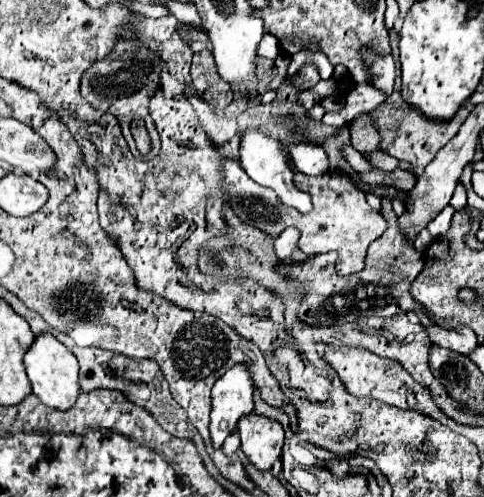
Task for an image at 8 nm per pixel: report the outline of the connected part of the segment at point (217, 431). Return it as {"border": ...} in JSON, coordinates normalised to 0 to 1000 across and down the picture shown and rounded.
{"border":[[[510,730],[481,734],[440,775],[436,827],[436,883],[444,903],[461,895],[465,879],[490,859],[494,839],[523,827],[523,767]]]}

